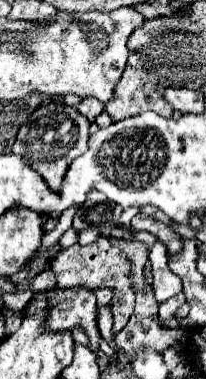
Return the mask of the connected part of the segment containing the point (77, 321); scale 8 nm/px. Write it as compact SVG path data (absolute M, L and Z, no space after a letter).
M50 289L46 293L48 299L48 315L46 329L48 331L74 331L74 327L82 327L88 335L88 349L98 355L102 335L96 327L96 295L88 289Z

